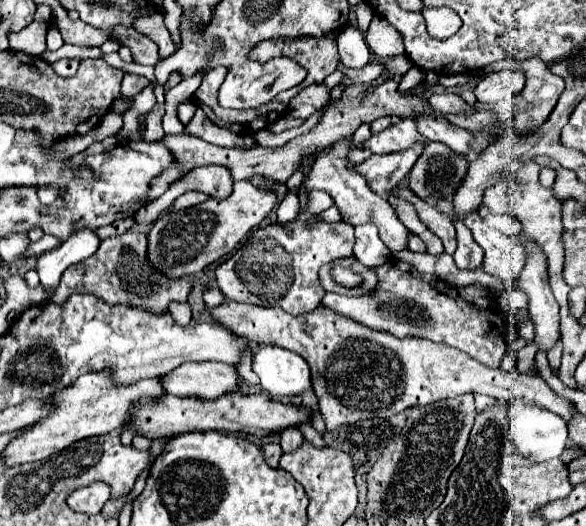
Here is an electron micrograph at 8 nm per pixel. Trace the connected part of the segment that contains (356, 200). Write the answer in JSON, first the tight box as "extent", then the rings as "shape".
{"extent":[305,139,409,253],"shape":[[[345,139],[337,141],[335,145],[319,151],[319,159],[313,163],[309,177],[305,181],[305,189],[321,190],[329,193],[341,213],[341,219],[349,225],[361,225],[361,221],[373,221],[379,229],[379,237],[383,239],[383,243],[391,249],[391,253],[399,253],[407,249],[407,237],[409,237],[409,229],[399,221],[395,209],[381,199],[379,195],[375,195],[373,191],[365,189],[365,181],[361,181],[361,177],[357,177],[357,173],[349,173],[349,161],[347,161],[347,153],[349,149],[345,149]]]}

